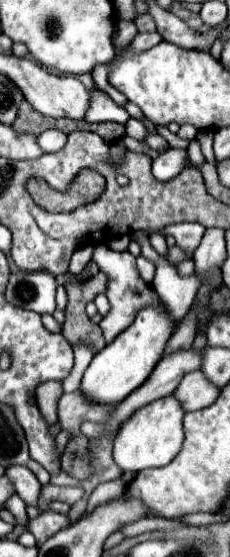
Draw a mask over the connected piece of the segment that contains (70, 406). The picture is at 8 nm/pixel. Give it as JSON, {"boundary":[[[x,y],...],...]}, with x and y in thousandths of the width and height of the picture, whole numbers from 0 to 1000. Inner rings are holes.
{"boundary":[[[343,704],[274,707],[248,725],[248,761],[274,776],[300,776],[300,786],[326,786],[370,754],[448,758],[483,740],[491,732],[413,732],[404,725],[378,725]]]}

